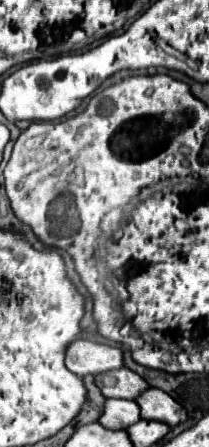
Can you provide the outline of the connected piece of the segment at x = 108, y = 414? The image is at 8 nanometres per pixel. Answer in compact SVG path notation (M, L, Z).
M106 400L100 424L110 430L122 430L124 426L108 426L108 422L138 422L140 406L134 400Z

